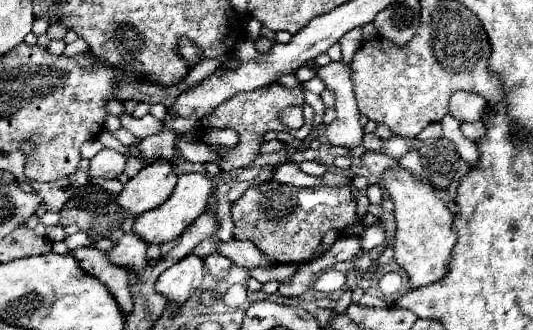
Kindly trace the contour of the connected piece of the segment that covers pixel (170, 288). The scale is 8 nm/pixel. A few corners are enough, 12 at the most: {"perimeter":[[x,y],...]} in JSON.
{"perimeter":[[190,254],[160,274],[156,290],[182,306],[204,278]]}

